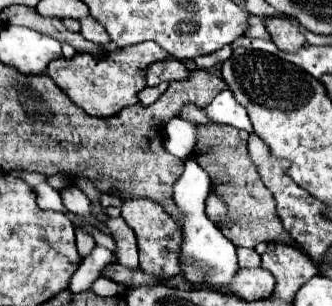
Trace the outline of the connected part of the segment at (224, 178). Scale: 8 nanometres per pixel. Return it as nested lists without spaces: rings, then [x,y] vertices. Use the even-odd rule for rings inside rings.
[[[211,123],[199,127],[195,153],[191,153],[191,159],[195,159],[203,169],[209,171],[211,193],[219,197],[229,209],[227,219],[223,221],[223,225],[217,223],[217,227],[221,229],[221,233],[225,233],[225,237],[229,237],[229,241],[235,247],[255,247],[261,241],[285,241],[301,249],[297,243],[291,241],[289,233],[283,229],[277,217],[275,199],[269,193],[269,189],[263,185],[259,171],[249,157],[247,141],[239,137],[235,127],[211,125]]]

